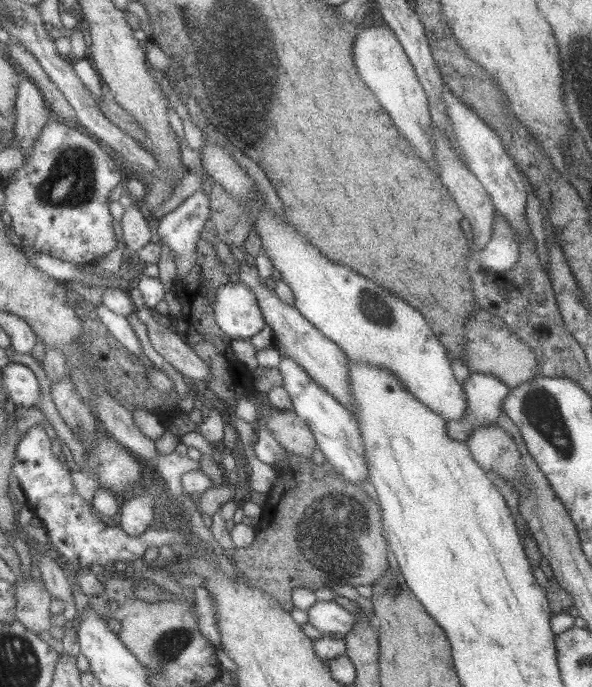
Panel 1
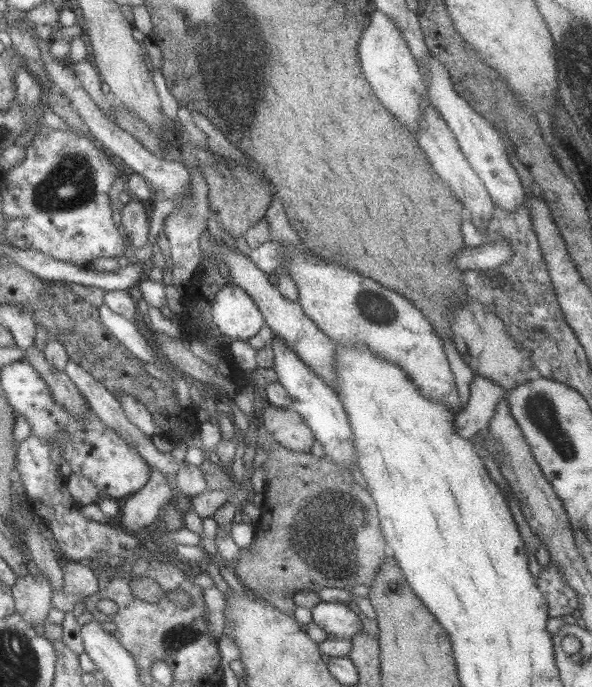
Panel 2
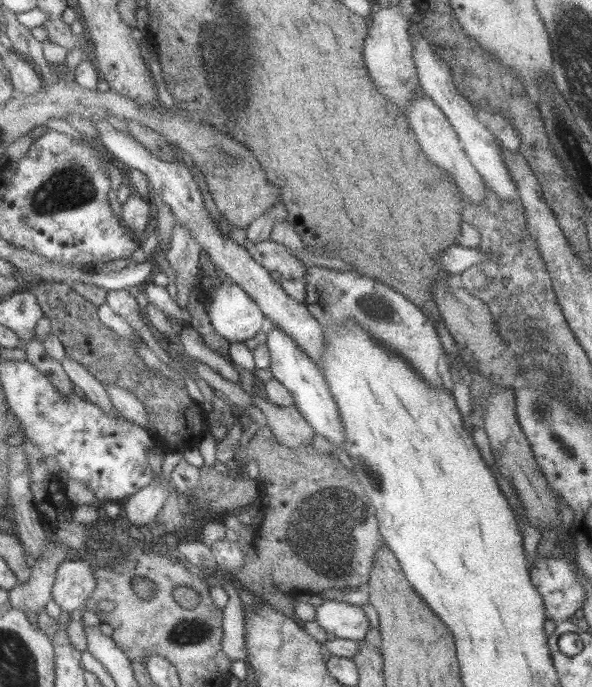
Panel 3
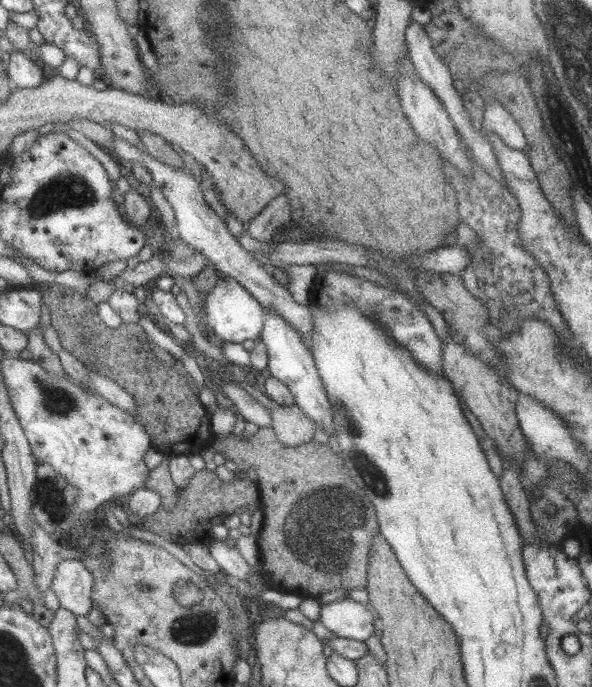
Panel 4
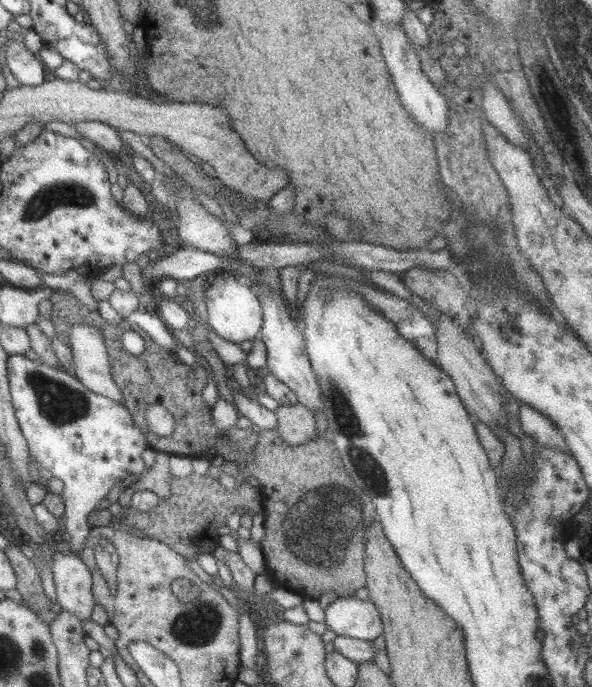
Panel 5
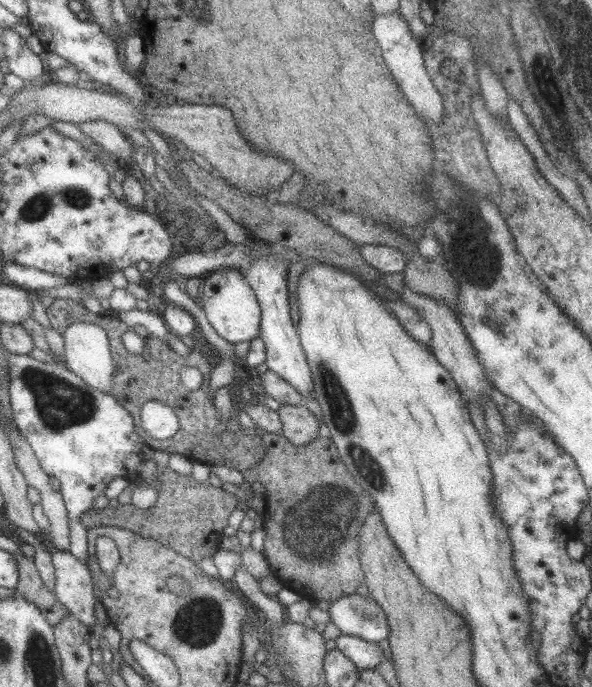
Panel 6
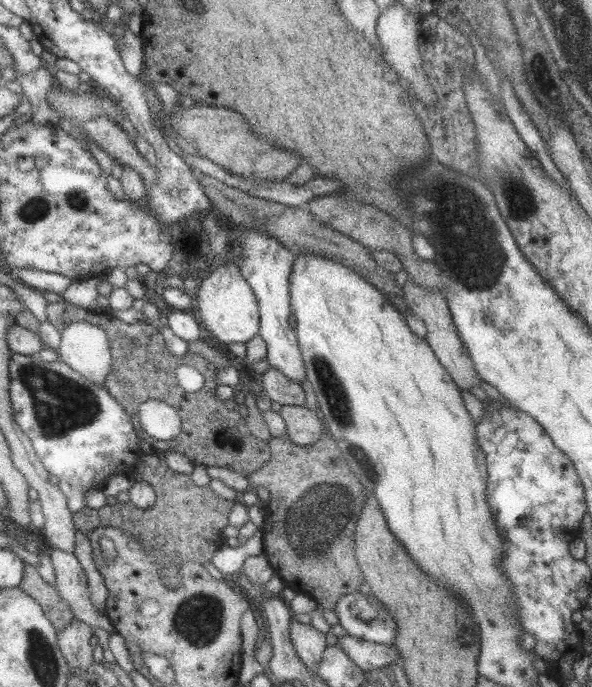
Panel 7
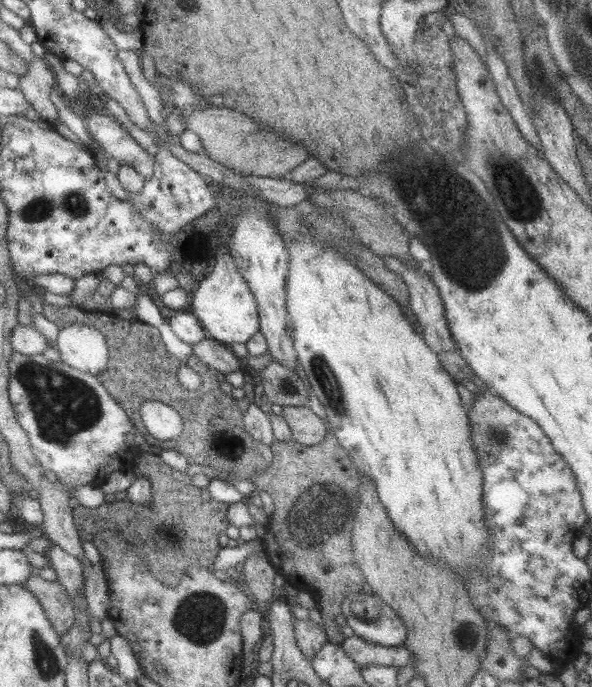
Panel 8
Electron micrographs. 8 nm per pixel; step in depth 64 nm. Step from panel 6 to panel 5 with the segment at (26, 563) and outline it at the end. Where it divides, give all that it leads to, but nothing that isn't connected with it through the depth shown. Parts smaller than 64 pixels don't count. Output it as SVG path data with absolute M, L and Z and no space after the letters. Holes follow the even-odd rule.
M9 544L3 553L7 555L7 562L11 564L15 573L17 592L31 611L35 612L41 621L49 624L51 620L57 617L62 608L57 602L53 603L45 596L38 569L33 565L31 559L27 559L21 553L19 546L15 544Z

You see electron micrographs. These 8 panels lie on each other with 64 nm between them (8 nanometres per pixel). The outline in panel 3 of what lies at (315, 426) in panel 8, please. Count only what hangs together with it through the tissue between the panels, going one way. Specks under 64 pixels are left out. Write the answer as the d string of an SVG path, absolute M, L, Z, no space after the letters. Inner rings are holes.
M254 394L253 402L265 415L265 425L269 427L278 444L293 450L312 444L315 436L313 427L301 416L294 405L280 407Z

